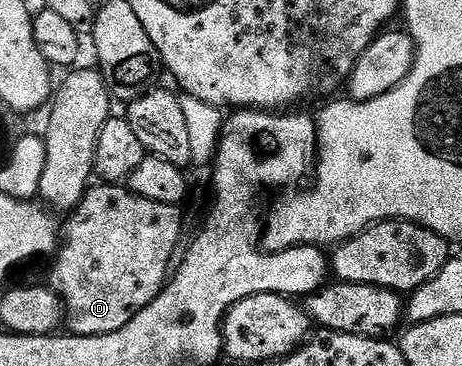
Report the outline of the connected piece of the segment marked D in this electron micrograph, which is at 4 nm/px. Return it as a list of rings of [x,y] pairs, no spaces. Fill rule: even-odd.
[[[99,182],[88,187],[79,207],[66,217],[67,225],[64,228],[62,225],[61,243],[53,256],[55,265],[51,268],[49,280],[50,287],[59,293],[59,299],[63,301],[65,320],[68,325],[71,323],[70,331],[74,335],[113,334],[121,330],[121,326],[129,326],[138,312],[145,310],[149,302],[159,297],[176,259],[175,247],[183,232],[183,210],[178,204],[143,198],[131,191],[130,187],[115,182]]]

